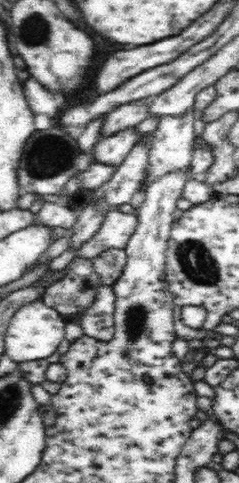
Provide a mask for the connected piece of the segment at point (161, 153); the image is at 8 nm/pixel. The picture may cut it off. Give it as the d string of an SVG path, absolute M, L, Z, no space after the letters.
M193 108L189 109L186 115L180 117L161 117L156 130L154 130L154 137L155 140L153 140L149 152L149 165L143 172L143 180L139 182L139 189L141 189L142 183L146 185L153 184L164 174L180 171L189 165L189 162L193 159L192 155L197 138L193 128Z

